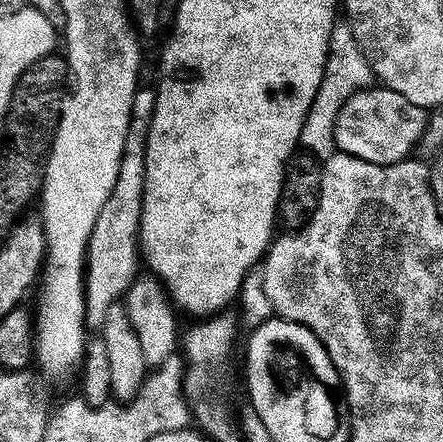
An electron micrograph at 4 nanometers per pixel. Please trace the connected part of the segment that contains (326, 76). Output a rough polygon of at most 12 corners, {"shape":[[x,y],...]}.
{"shape":[[348,22],[333,24],[300,146],[334,154],[335,121],[375,76]]}

